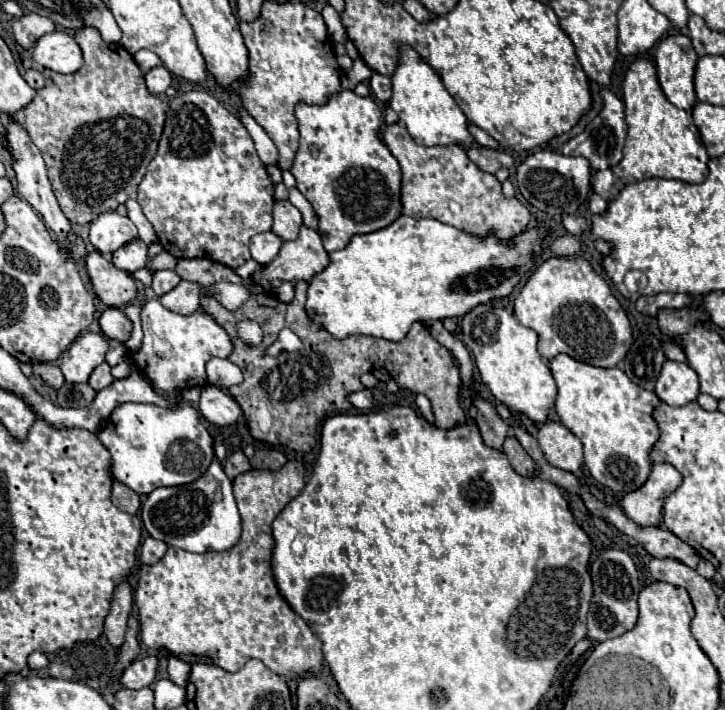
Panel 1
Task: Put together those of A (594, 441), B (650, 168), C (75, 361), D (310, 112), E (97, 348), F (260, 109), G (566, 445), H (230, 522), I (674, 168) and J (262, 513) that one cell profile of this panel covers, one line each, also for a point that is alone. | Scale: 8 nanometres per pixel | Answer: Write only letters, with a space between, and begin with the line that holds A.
A
B I
C E
D
F
G
H
J

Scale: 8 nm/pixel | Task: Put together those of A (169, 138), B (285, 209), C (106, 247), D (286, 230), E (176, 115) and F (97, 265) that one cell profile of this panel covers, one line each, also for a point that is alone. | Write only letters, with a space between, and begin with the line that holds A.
A E
B D
C
F

